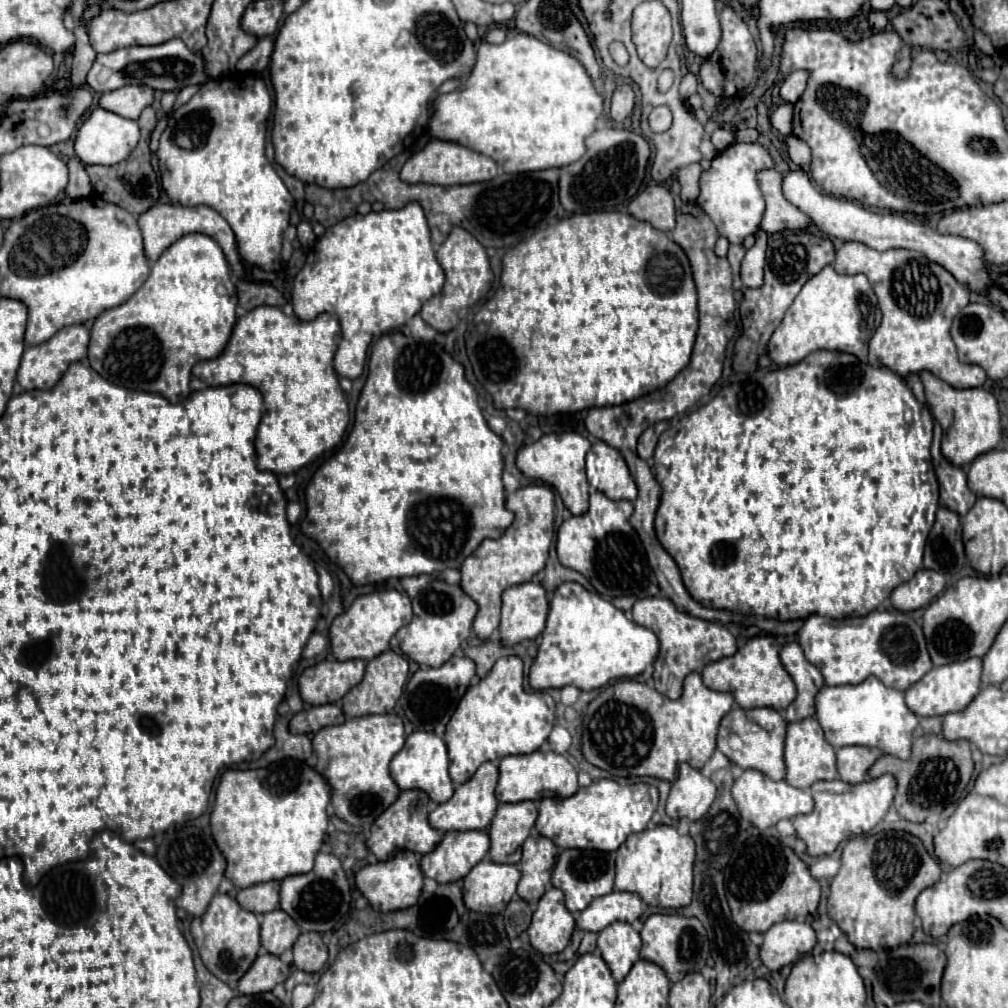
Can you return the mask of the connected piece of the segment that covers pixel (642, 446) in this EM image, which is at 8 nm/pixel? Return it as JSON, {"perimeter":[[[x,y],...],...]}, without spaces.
{"perimeter":[[[655,427],[645,429],[645,433],[639,437],[639,445],[637,445],[637,451],[639,451],[641,459],[645,459],[645,461],[653,459],[653,451],[657,447],[657,439],[659,439],[659,435],[657,435]]]}

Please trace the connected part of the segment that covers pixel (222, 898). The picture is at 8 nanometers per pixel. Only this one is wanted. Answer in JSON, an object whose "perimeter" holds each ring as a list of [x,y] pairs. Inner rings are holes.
{"perimeter":[[[221,893],[213,897],[207,913],[201,917],[201,925],[197,925],[191,933],[195,937],[203,965],[225,983],[237,983],[247,973],[249,965],[253,965],[261,947],[257,915],[243,909],[233,897]]]}

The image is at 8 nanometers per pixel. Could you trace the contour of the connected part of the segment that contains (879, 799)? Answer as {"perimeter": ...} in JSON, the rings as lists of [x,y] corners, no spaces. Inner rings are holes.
{"perimeter":[[[889,775],[867,779],[859,785],[851,785],[841,779],[813,783],[811,795],[815,799],[815,809],[809,815],[799,815],[793,819],[797,835],[807,845],[807,853],[813,857],[829,855],[847,837],[869,833],[879,821],[883,821],[883,817],[891,809],[895,791],[897,791],[897,781],[893,781],[893,777]]]}

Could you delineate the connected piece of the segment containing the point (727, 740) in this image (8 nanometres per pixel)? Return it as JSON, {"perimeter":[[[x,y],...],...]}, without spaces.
{"perimeter":[[[733,707],[723,719],[717,735],[717,749],[725,753],[735,765],[741,769],[757,769],[771,777],[773,781],[785,779],[785,733],[787,721],[779,715],[779,711],[769,707],[759,707],[745,711],[741,707]]]}

